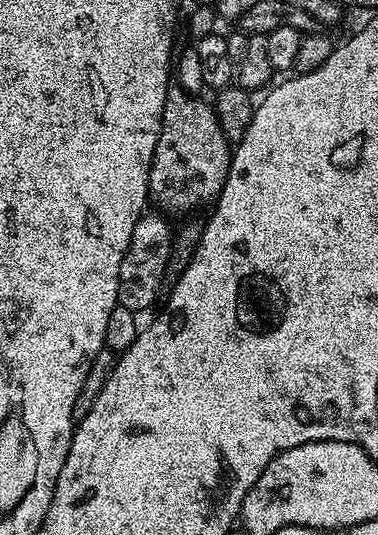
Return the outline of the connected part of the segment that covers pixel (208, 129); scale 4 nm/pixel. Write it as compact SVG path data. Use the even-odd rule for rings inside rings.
M173 84L163 104L161 131L149 173L149 197L157 201L158 211L169 216L189 216L200 206L212 207L227 180L231 143L223 136L212 105L203 99Z

